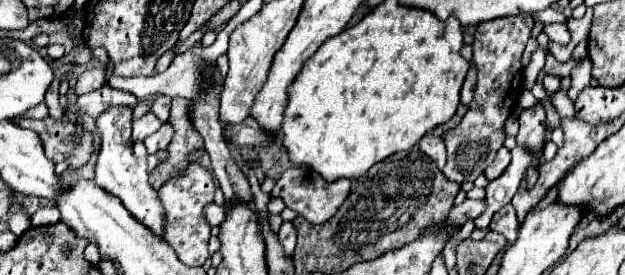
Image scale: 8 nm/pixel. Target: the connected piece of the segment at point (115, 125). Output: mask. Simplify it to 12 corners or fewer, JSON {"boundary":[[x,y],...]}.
{"boundary":[[133,110],[97,118],[95,182],[163,238],[165,208],[133,154]]}

